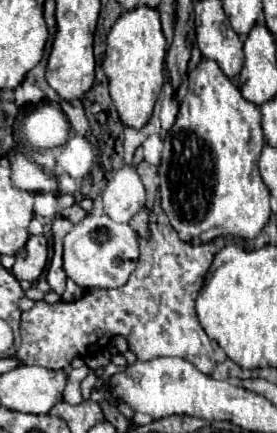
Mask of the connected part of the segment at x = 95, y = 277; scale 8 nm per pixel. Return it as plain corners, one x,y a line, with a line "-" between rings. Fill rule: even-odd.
88,214
64,238
64,270
82,288
124,286
138,262
138,234
128,224
118,224
106,214

